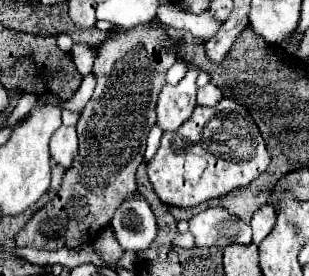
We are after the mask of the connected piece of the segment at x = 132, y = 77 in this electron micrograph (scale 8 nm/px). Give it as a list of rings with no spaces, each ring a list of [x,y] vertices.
[[[154,22],[128,32],[112,30],[100,44],[94,62],[96,90],[76,124],[80,152],[72,170],[66,170],[56,198],[34,214],[20,236],[16,236],[20,248],[78,248],[90,240],[88,226],[94,226],[96,238],[110,224],[124,196],[136,190],[134,174],[144,160],[146,136],[156,122],[156,100],[166,84],[166,70],[176,62],[176,48],[178,42]]]

